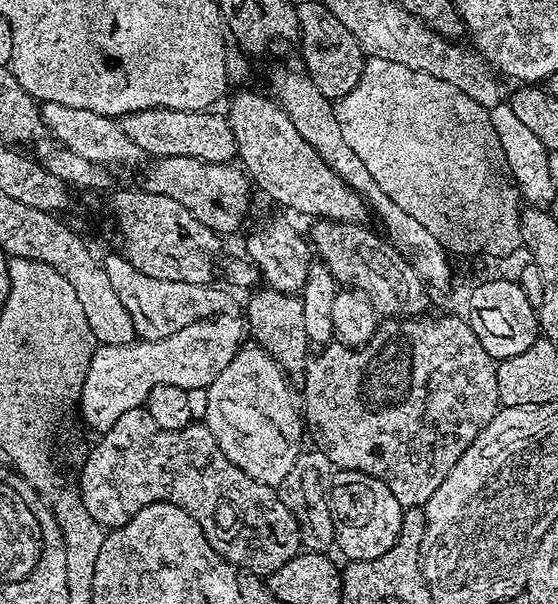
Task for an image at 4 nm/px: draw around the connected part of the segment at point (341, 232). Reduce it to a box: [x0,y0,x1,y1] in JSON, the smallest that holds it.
[309,219,431,317]

